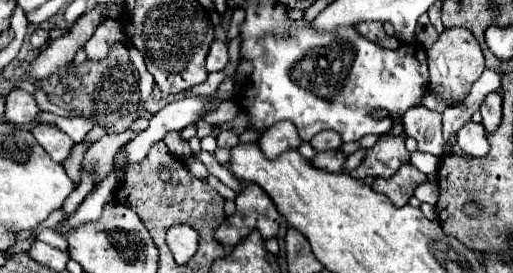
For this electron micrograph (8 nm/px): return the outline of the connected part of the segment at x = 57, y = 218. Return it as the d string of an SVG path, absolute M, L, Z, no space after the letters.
M62 208L53 211L45 221L40 223L40 225L36 227L34 235L32 235L33 241L37 240L37 236L42 229L54 228L63 219L64 219L64 211Z

